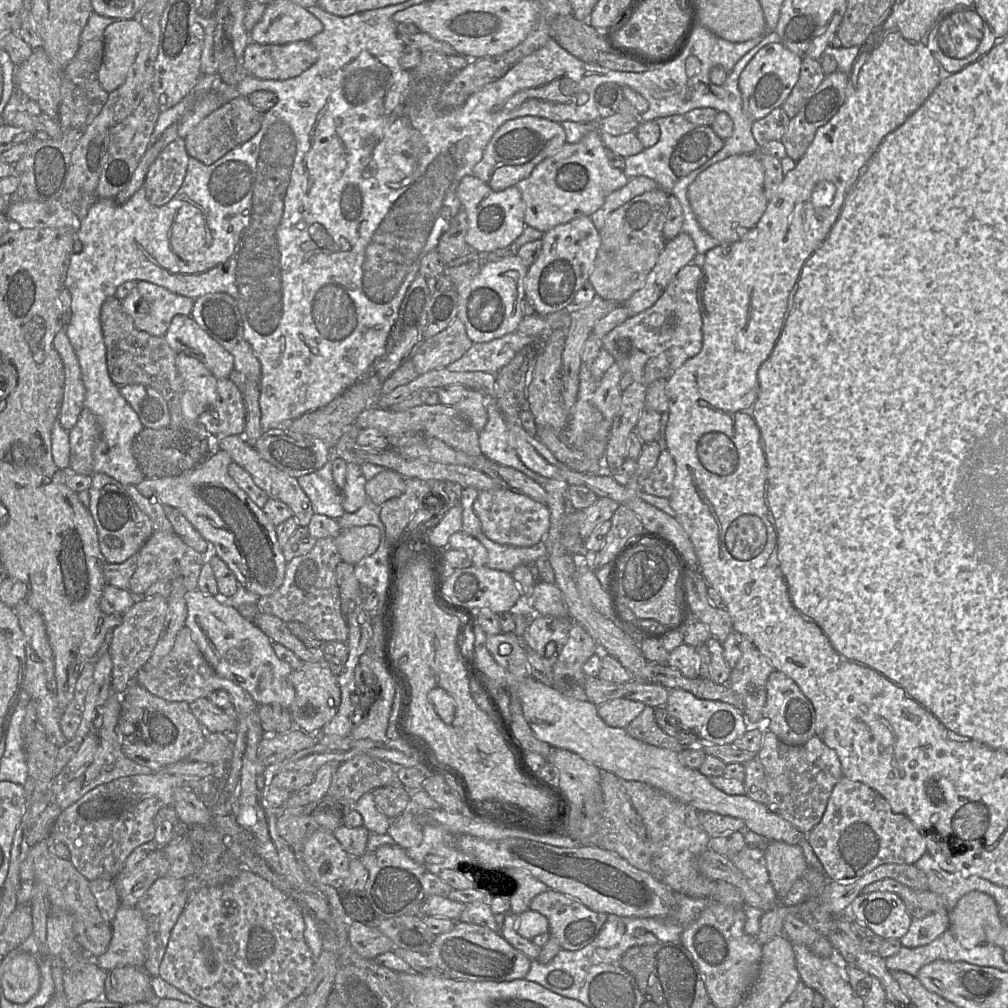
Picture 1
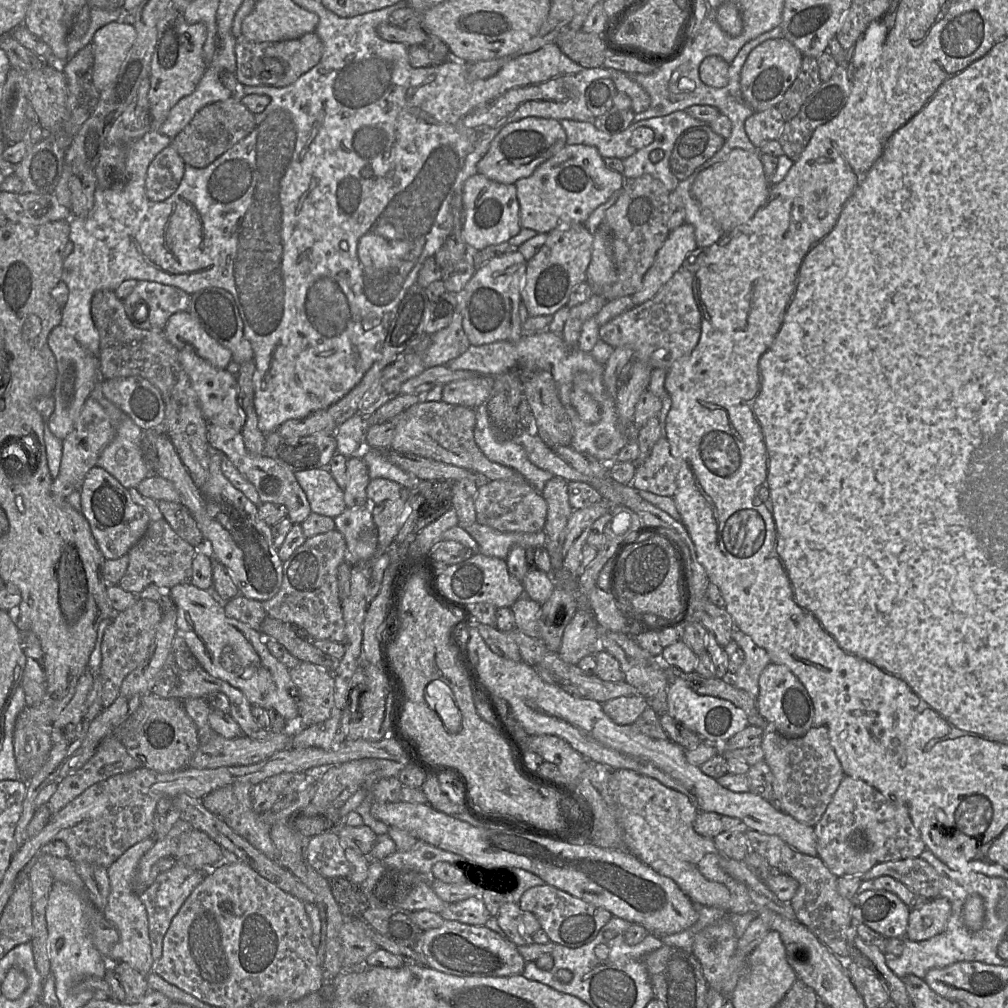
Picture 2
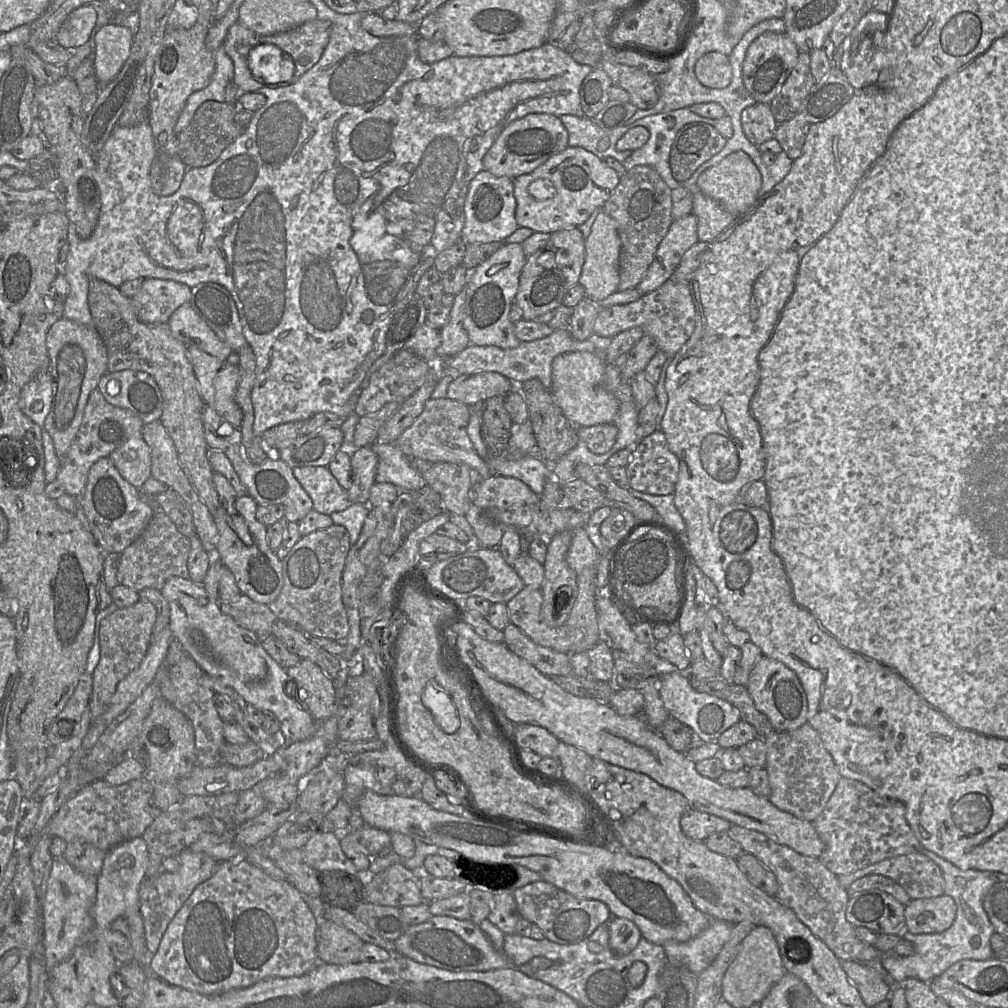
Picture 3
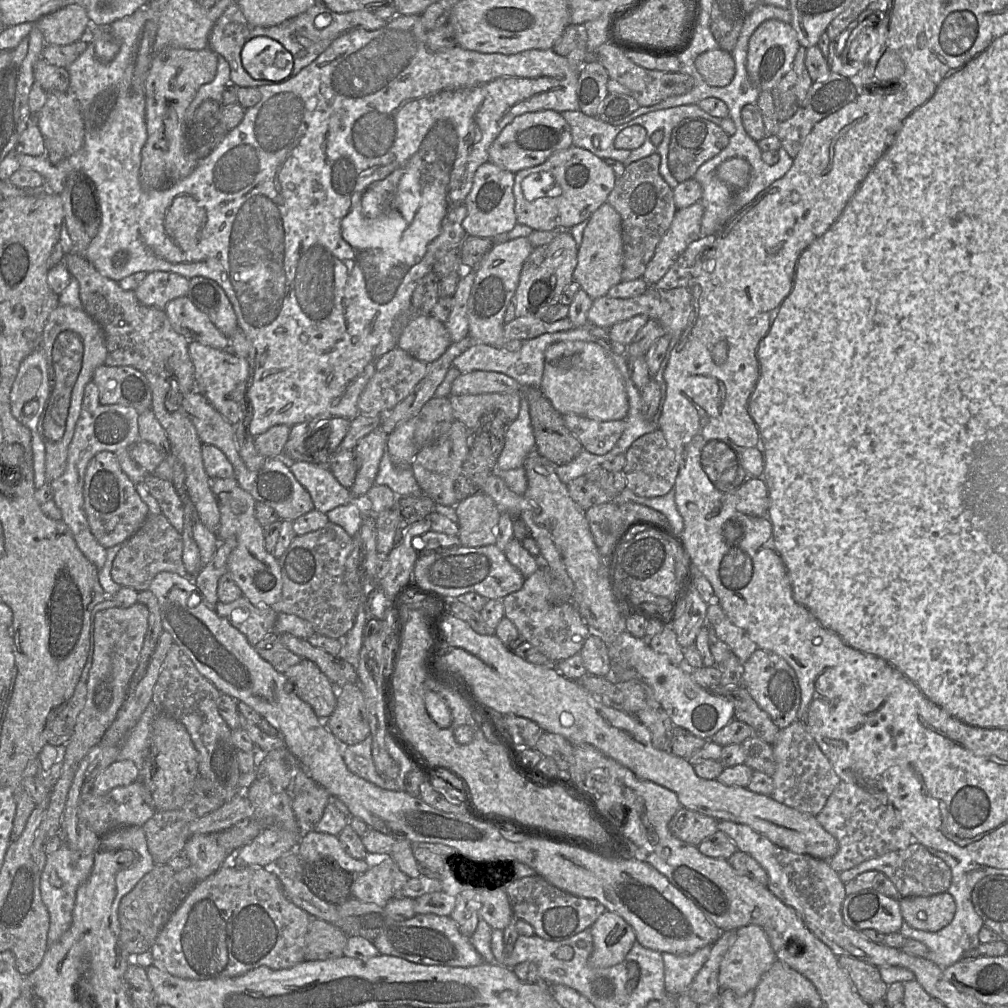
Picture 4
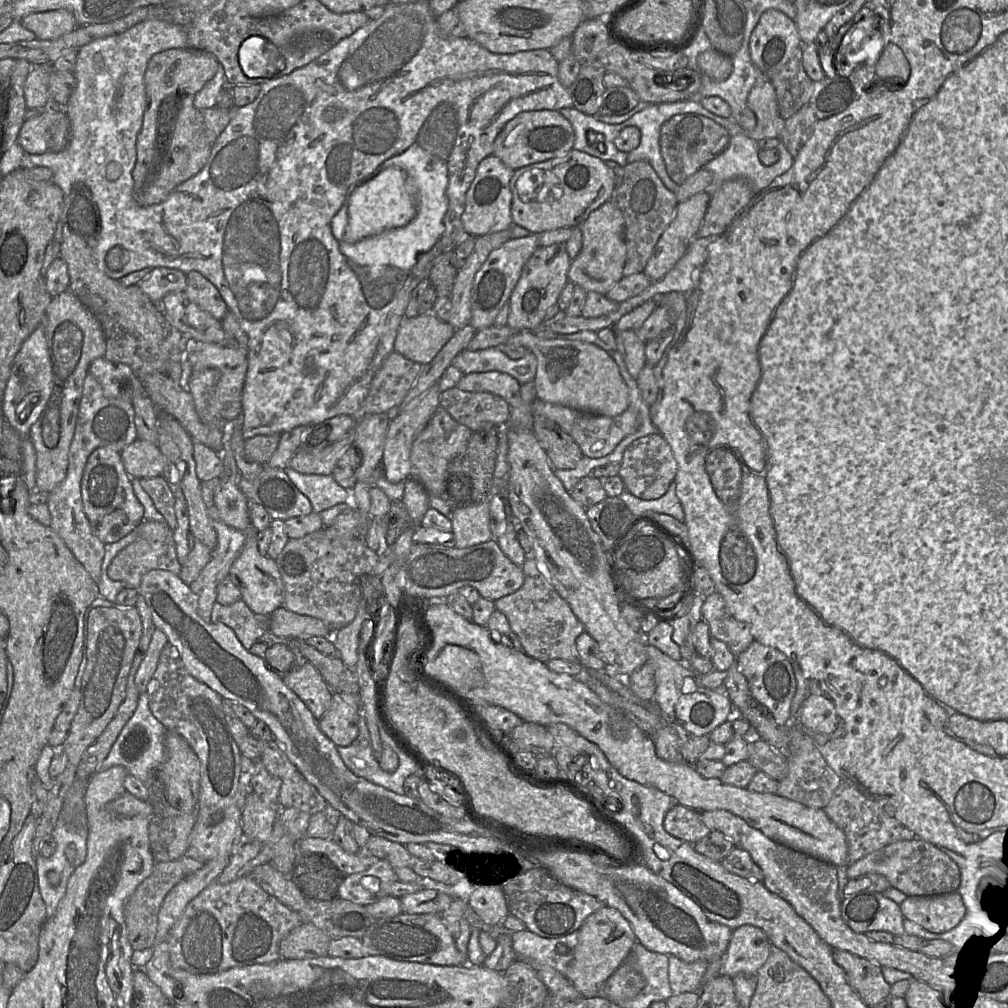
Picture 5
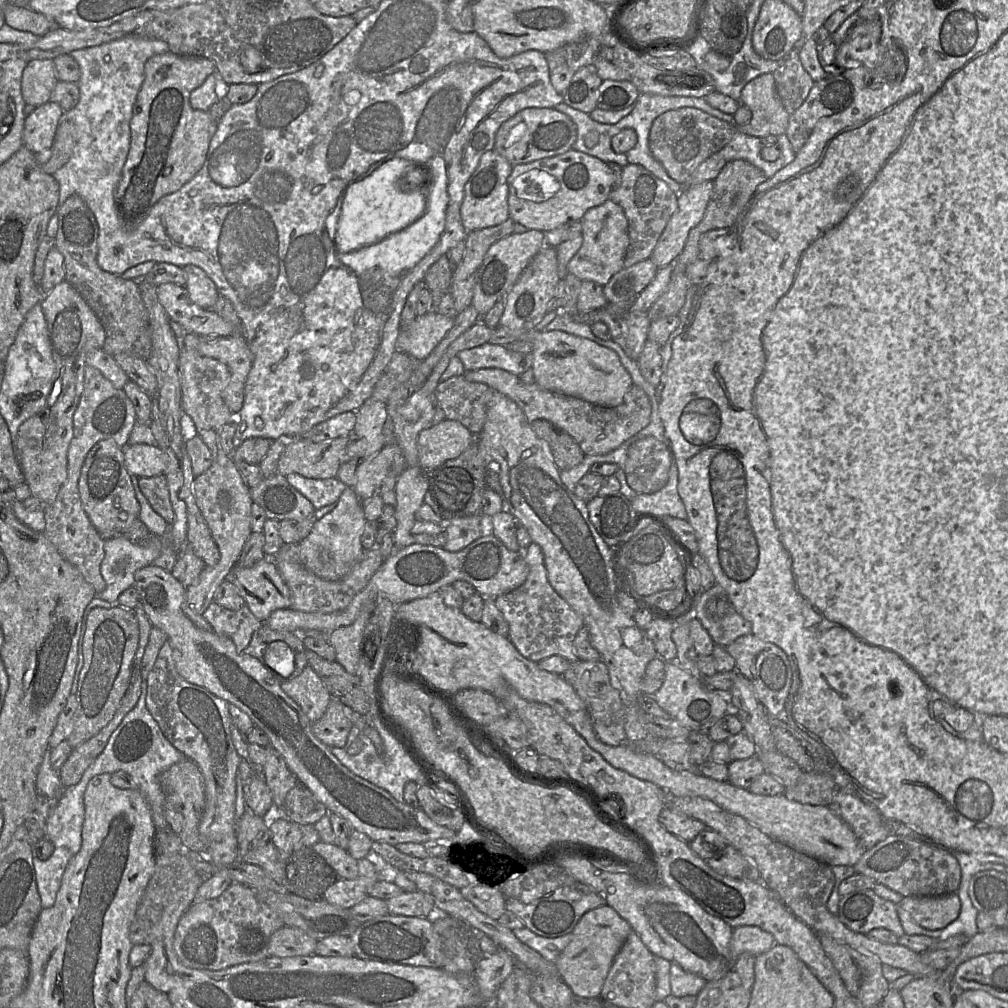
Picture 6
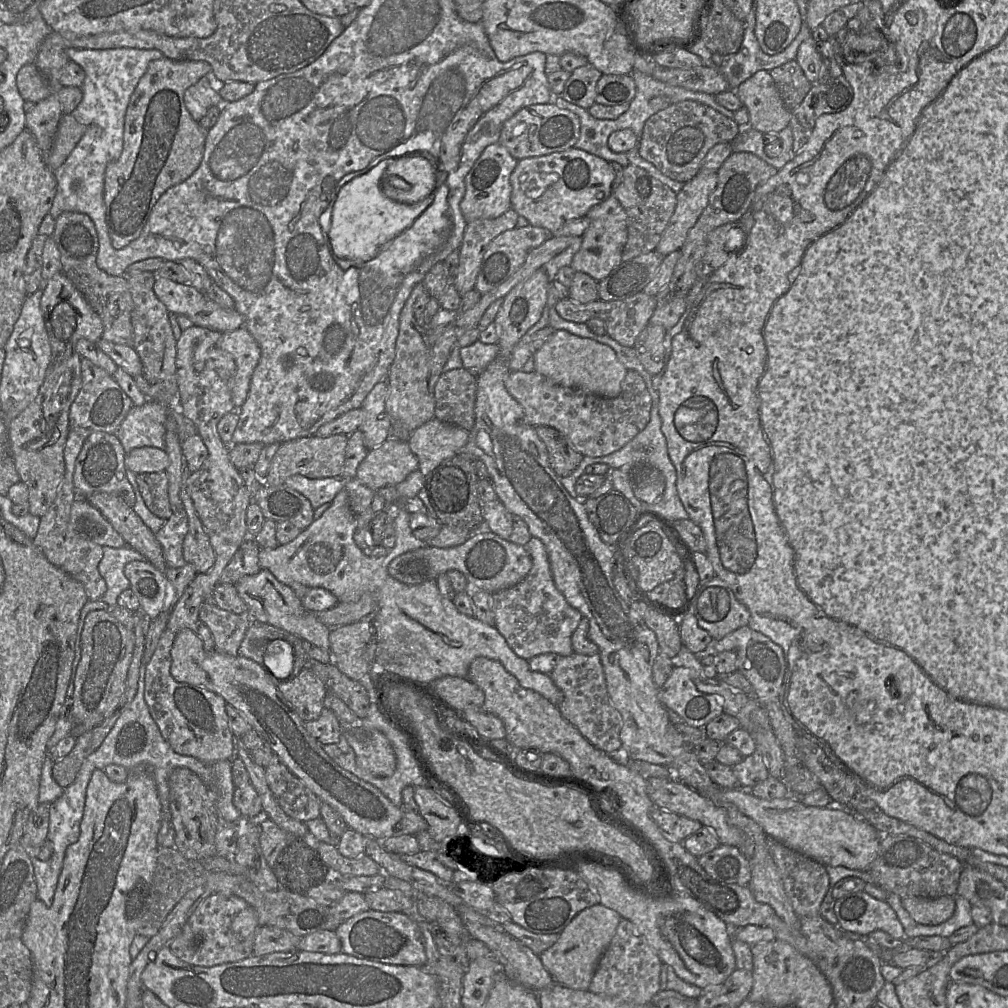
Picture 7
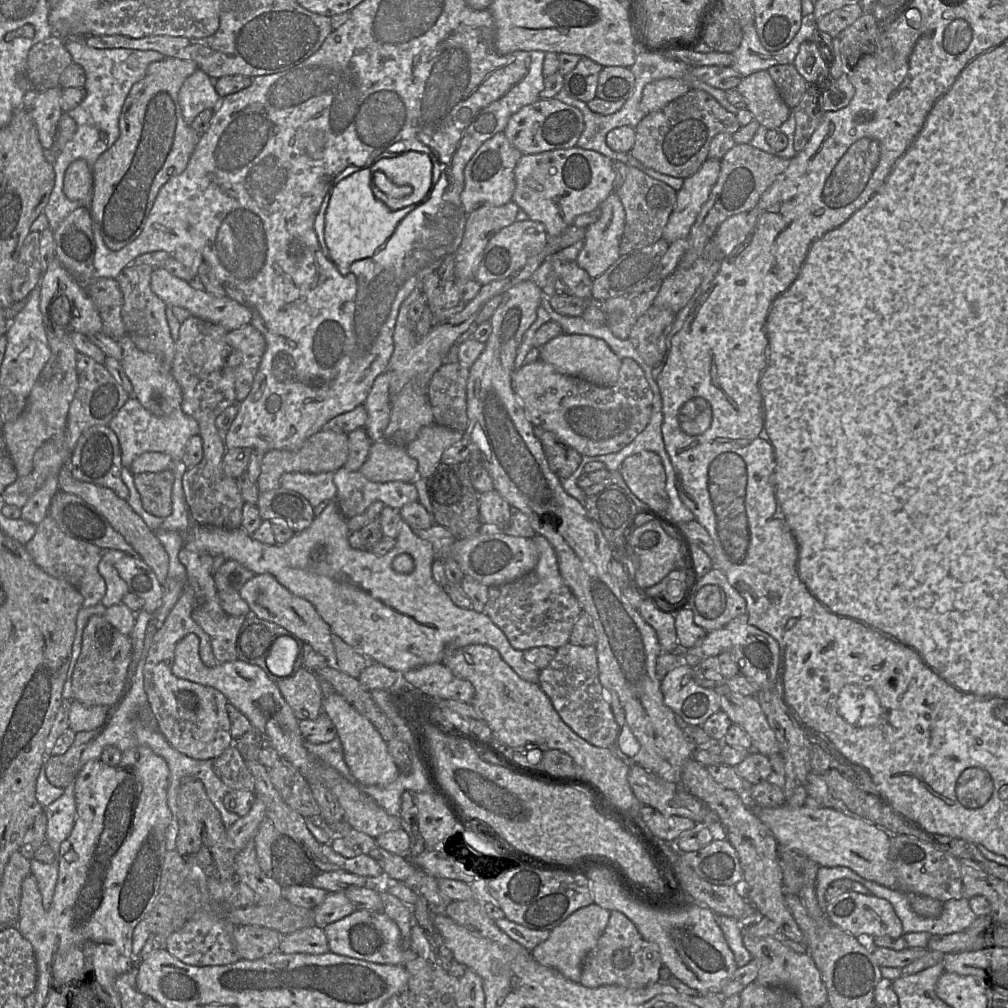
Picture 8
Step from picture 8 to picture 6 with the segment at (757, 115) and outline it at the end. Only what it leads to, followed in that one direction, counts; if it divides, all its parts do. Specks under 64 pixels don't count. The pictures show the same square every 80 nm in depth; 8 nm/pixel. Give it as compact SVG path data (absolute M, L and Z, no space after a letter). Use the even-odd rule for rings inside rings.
M772 73L749 81L741 91L740 105L751 110L752 118L748 124L736 125L738 132L756 137L785 133L790 114L779 98Z

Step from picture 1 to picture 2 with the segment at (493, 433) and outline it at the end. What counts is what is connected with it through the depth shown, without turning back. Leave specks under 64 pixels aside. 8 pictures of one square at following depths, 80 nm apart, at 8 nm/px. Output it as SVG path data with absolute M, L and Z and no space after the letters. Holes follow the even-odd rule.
M486 404L474 409L476 424L474 439L480 450L492 462L513 468L539 493L554 476L535 466L523 446L513 440L497 441L493 434Z

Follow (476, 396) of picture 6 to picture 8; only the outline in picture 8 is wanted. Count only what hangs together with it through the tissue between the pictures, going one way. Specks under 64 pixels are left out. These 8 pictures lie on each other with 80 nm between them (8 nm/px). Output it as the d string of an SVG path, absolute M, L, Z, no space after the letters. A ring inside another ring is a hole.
M460 362L444 363L427 389L436 424L464 432L468 427L467 382L469 368Z

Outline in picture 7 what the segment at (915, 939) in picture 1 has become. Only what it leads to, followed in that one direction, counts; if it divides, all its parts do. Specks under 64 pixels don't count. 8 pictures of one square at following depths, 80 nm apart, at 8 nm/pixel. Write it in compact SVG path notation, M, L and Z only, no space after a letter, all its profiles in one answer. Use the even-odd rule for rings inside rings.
M905 897L902 898L902 906L917 923L938 925L951 918L954 914L955 897Z

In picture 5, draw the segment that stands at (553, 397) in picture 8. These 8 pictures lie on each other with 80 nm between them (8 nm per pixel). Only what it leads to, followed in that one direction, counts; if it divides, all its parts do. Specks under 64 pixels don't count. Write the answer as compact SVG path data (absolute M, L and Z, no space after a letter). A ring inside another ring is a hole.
M491 370L463 374L456 385L465 391L486 390L505 399L510 406L516 406L520 397L521 383L508 373ZM536 397L531 404L531 408L533 416L548 418L571 435L579 445L583 456L587 457L602 457L611 453L625 437L634 433L641 425L640 414L630 406L620 415L609 417L583 412Z

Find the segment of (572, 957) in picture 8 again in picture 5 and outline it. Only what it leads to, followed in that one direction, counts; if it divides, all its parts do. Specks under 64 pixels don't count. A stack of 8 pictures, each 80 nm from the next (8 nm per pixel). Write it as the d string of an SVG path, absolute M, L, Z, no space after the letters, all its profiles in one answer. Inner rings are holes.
M606 905L589 915L578 931L579 939L574 956L564 976L572 982L581 997L593 998L601 994L601 986L629 957L637 940L631 924L618 910Z

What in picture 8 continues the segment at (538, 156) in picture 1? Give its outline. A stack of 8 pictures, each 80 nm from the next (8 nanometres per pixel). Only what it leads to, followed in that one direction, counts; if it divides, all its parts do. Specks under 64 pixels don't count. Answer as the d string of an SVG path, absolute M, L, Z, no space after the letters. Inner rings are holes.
M550 98L538 99L536 102L522 107L511 116L504 133L509 142L522 154L538 154L577 146L583 131L584 117L581 111L555 98Z

